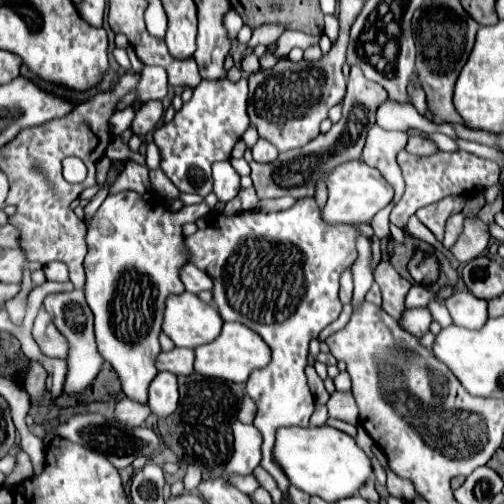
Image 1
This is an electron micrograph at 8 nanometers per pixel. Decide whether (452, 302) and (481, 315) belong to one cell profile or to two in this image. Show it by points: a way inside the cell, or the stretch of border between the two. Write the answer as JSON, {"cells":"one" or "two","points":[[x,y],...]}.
{"cells":"one","points":[[464,316]]}

